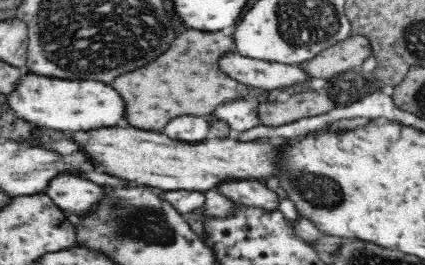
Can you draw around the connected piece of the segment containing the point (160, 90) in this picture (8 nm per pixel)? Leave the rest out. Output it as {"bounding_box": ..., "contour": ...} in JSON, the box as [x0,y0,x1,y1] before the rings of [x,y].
{"bounding_box":[113,29,250,131],"contour":[[[189,29],[179,35],[179,39],[173,43],[173,47],[161,55],[155,63],[137,69],[133,73],[127,73],[119,77],[113,87],[127,99],[127,119],[133,127],[155,131],[163,129],[171,119],[179,115],[197,115],[197,117],[209,116],[217,107],[225,103],[233,103],[239,99],[250,99],[249,87],[235,78],[231,78],[222,70],[222,59],[231,52],[237,52],[235,45],[235,33],[225,33],[225,29],[219,31],[200,31]]]}

